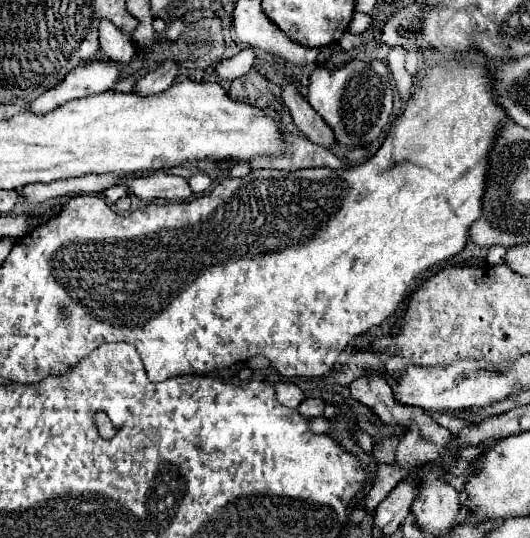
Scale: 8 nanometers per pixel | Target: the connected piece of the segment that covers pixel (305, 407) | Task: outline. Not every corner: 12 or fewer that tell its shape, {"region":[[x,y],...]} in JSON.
{"region":[[322,398],[304,400],[298,410],[306,418],[322,416]]}

